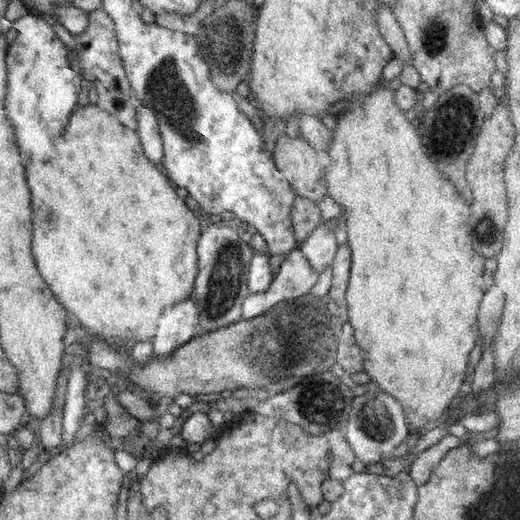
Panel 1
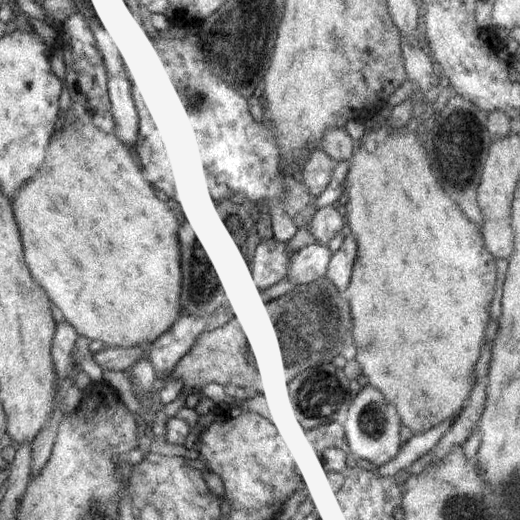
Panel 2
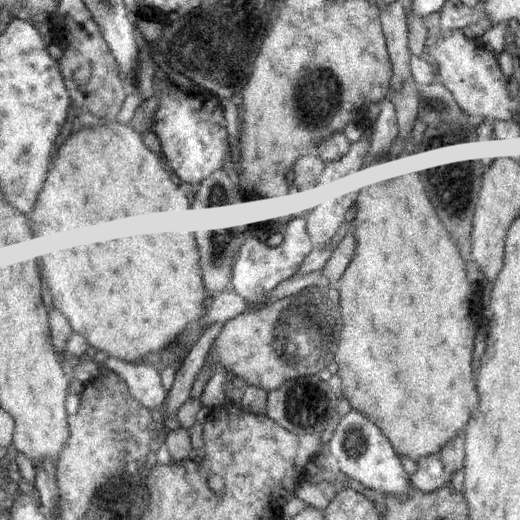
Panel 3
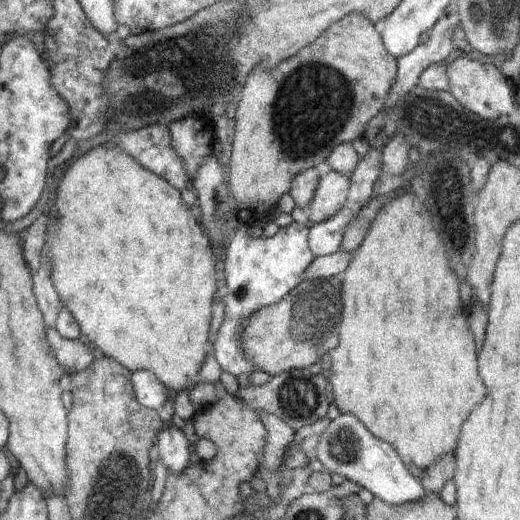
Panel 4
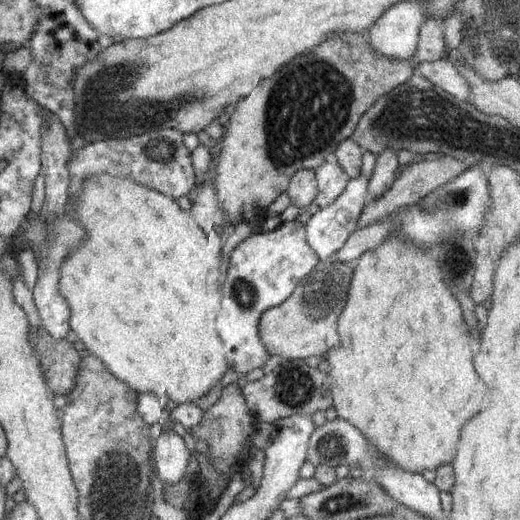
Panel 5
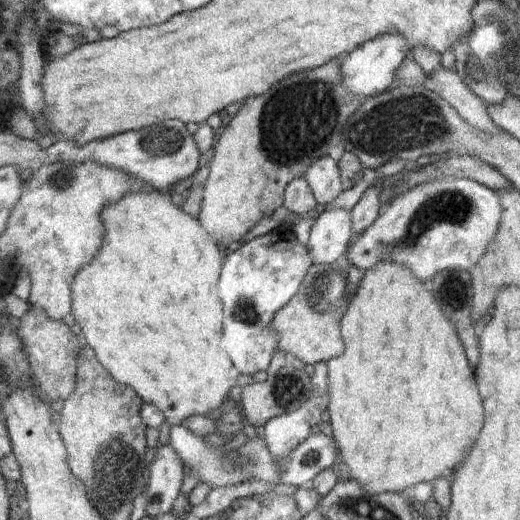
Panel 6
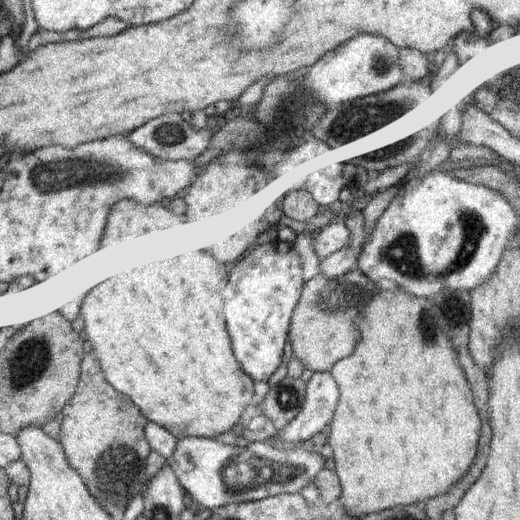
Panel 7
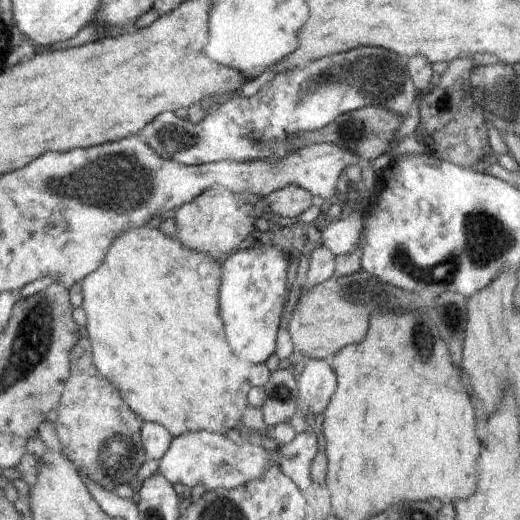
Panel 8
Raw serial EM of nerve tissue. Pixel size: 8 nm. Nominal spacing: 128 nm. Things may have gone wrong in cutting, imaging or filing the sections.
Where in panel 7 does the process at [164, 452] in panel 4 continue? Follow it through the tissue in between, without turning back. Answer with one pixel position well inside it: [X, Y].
[165, 499]

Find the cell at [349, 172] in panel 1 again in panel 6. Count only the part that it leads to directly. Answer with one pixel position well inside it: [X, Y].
[404, 406]

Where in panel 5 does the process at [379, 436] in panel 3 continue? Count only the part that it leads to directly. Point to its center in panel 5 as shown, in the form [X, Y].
[337, 443]

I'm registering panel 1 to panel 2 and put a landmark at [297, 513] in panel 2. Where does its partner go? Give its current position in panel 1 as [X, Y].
[311, 513]

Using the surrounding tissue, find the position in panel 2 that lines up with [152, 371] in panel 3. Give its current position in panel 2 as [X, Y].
[143, 368]

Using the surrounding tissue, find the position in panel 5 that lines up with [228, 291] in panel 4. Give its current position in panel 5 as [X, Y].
[229, 285]

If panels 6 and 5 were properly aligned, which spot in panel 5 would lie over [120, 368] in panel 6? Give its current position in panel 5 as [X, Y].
[119, 374]

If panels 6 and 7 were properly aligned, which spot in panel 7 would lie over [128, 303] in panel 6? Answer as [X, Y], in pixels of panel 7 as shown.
[135, 317]

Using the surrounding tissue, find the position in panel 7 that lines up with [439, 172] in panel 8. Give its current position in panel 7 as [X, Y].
[443, 180]

